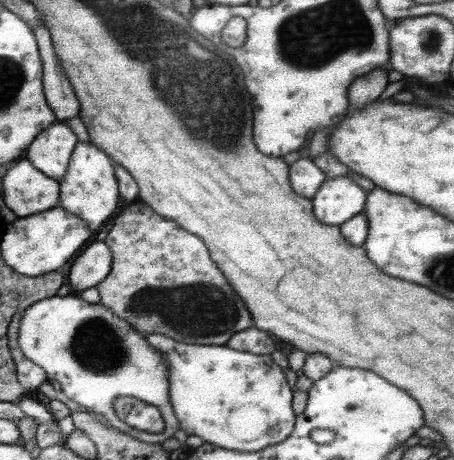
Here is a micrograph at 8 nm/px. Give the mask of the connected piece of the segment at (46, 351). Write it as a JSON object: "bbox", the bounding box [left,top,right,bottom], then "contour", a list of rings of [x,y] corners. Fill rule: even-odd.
{"bbox":[17,295,179,444],"contour":[[[54,295],[27,306],[22,311],[23,318],[19,324],[19,338],[17,345],[23,355],[39,366],[47,376],[48,382],[57,382],[61,392],[66,398],[84,407],[86,412],[92,412],[103,416],[110,426],[128,435],[136,441],[147,444],[161,444],[166,439],[173,437],[179,430],[179,423],[175,412],[172,411],[171,398],[168,394],[168,371],[166,371],[163,358],[155,347],[152,347],[144,336],[139,335],[127,322],[112,314],[108,307],[98,303],[87,303],[80,297],[72,295]],[[118,396],[130,396],[145,404],[154,406],[161,415],[164,428],[160,434],[148,434],[136,431],[118,420],[112,411],[112,402]]]}

